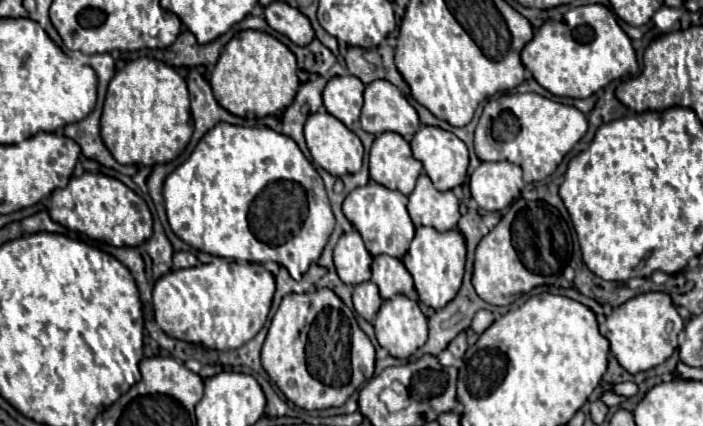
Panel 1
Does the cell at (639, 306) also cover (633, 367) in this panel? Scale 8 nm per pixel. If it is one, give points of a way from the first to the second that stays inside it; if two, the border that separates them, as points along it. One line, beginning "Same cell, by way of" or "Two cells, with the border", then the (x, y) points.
Same cell, by way of (635, 320), (635, 358)

